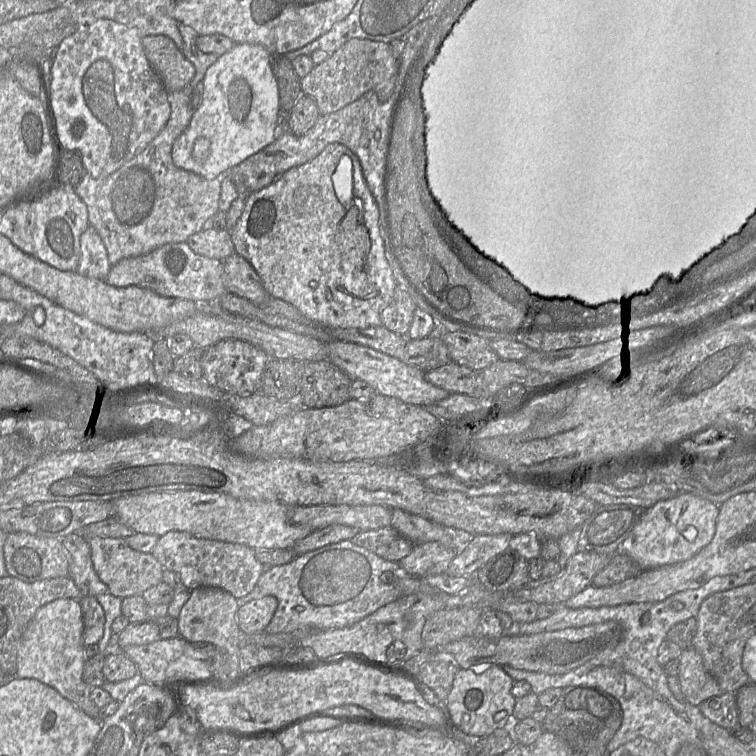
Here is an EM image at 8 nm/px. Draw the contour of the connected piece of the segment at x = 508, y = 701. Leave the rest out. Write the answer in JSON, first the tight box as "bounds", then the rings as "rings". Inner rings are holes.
{"bounds":[444,665,517,741],"rings":[[[501,665],[459,669],[444,704],[457,728],[453,736],[470,741],[483,738],[497,729],[510,725],[517,701],[511,694],[514,682]]]}

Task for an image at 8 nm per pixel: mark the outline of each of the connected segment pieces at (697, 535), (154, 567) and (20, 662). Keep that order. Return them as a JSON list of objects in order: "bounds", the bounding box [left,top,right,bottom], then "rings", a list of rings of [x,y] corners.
[{"bounds":[618,492,718,571],"rings":[[[680,492],[646,509],[620,544],[618,554],[629,556],[643,571],[688,560],[713,539],[718,515],[718,504],[692,493]]]},{"bounds":[86,537,164,599],"rings":[[[91,537],[87,538],[86,541],[90,547],[93,567],[100,580],[107,585],[109,593],[112,595],[122,599],[135,595],[142,595],[147,589],[163,581],[164,568],[152,553],[143,553],[132,549],[123,538]]]},{"bounds":[16,598,100,720],"rings":[[[60,598],[40,607],[19,641],[16,677],[37,679],[55,688],[85,714],[100,720],[100,709],[90,696],[92,687],[82,677],[86,661],[83,630],[83,614],[79,600]]]}]

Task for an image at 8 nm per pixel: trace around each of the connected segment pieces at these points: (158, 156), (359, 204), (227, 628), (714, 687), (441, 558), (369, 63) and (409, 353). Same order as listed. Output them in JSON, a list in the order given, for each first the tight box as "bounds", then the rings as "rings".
[{"bounds":[74,23,220,266],"rings":[[[178,23],[178,29],[183,39],[181,51],[195,67],[195,76],[182,90],[167,92],[171,113],[166,125],[140,154],[117,171],[103,179],[95,179],[86,174],[82,181],[74,187],[75,192],[87,207],[90,226],[96,230],[104,243],[111,266],[124,258],[145,255],[167,243],[186,242],[191,235],[203,229],[208,218],[219,211],[220,179],[207,180],[193,172],[176,167],[172,160],[173,144],[187,129],[194,112],[191,105],[192,91],[196,84],[202,82],[207,69],[219,57],[216,54],[199,50],[196,45],[199,34],[193,28]]]},{"bounds":[230,143,396,329],"rings":[[[331,143],[311,161],[293,167],[268,186],[247,195],[243,213],[230,231],[235,252],[243,257],[258,274],[269,297],[281,299],[299,310],[305,318],[327,329],[381,326],[381,311],[391,301],[396,281],[385,257],[384,242],[379,230],[379,209],[362,174],[361,164],[355,154],[340,143]]]},{"bounds":[177,587,244,685],"rings":[[[199,587],[189,590],[186,601],[177,618],[179,636],[191,643],[208,643],[213,646],[211,672],[218,683],[232,685],[244,675],[240,670],[238,643],[243,632],[237,622],[238,599],[229,592],[216,587]]]},{"bounds":[677,647,723,706],"rings":[[[693,647],[683,649],[678,660],[677,676],[687,702],[699,706],[703,701],[723,693],[717,681],[705,669],[701,656]]]},{"bounds":[399,542,457,578],"rings":[[[439,542],[414,544],[412,551],[399,561],[400,570],[411,576],[424,578],[447,572],[457,552]]]},{"bounds":[301,38,399,115],"rings":[[[354,38],[347,41],[325,61],[316,64],[301,79],[303,94],[316,102],[320,115],[336,112],[356,101],[364,94],[374,91],[385,102],[393,94],[399,75],[399,60],[389,43]]]},{"bounds":[399,337,450,372],"rings":[[[433,337],[408,340],[404,353],[399,359],[423,372],[434,370],[450,362],[444,342],[440,338]]]}]

